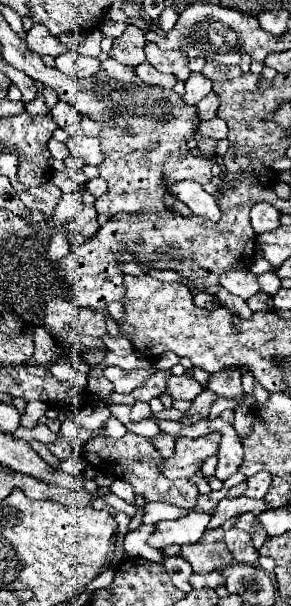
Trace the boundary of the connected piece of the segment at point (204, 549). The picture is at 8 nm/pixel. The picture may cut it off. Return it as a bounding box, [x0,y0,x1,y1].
[181,529,233,575]

